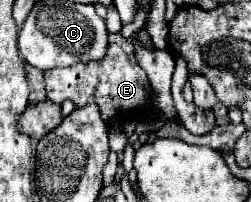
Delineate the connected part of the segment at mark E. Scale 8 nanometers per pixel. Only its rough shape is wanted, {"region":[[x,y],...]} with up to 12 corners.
{"region":[[133,41],[107,55],[45,71],[47,97],[95,103],[105,121],[151,107]]}

